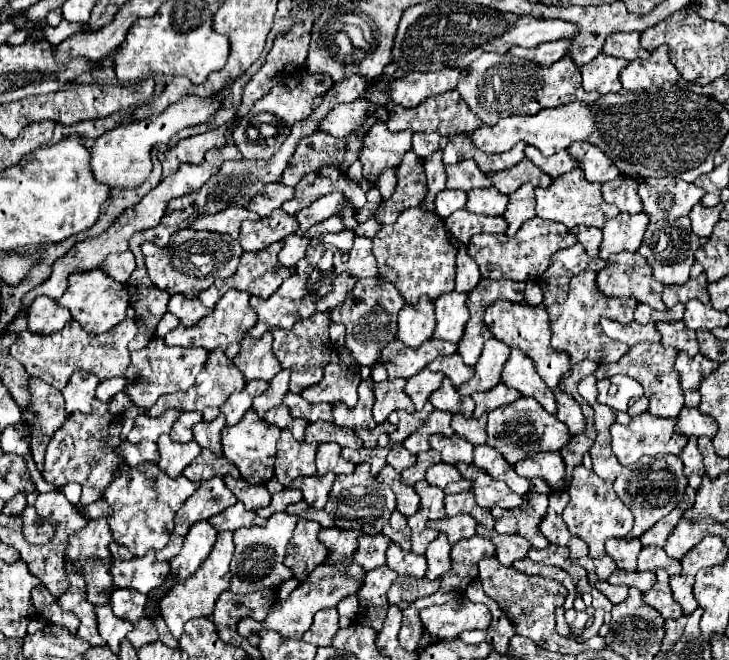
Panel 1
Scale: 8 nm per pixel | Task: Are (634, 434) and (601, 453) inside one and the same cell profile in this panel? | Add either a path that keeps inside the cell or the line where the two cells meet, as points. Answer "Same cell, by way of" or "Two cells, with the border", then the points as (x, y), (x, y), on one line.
Two cells, with the border (615, 422), (610, 429), (611, 448), (622, 465), (633, 466), (633, 464), (636, 464), (645, 456), (678, 456)

